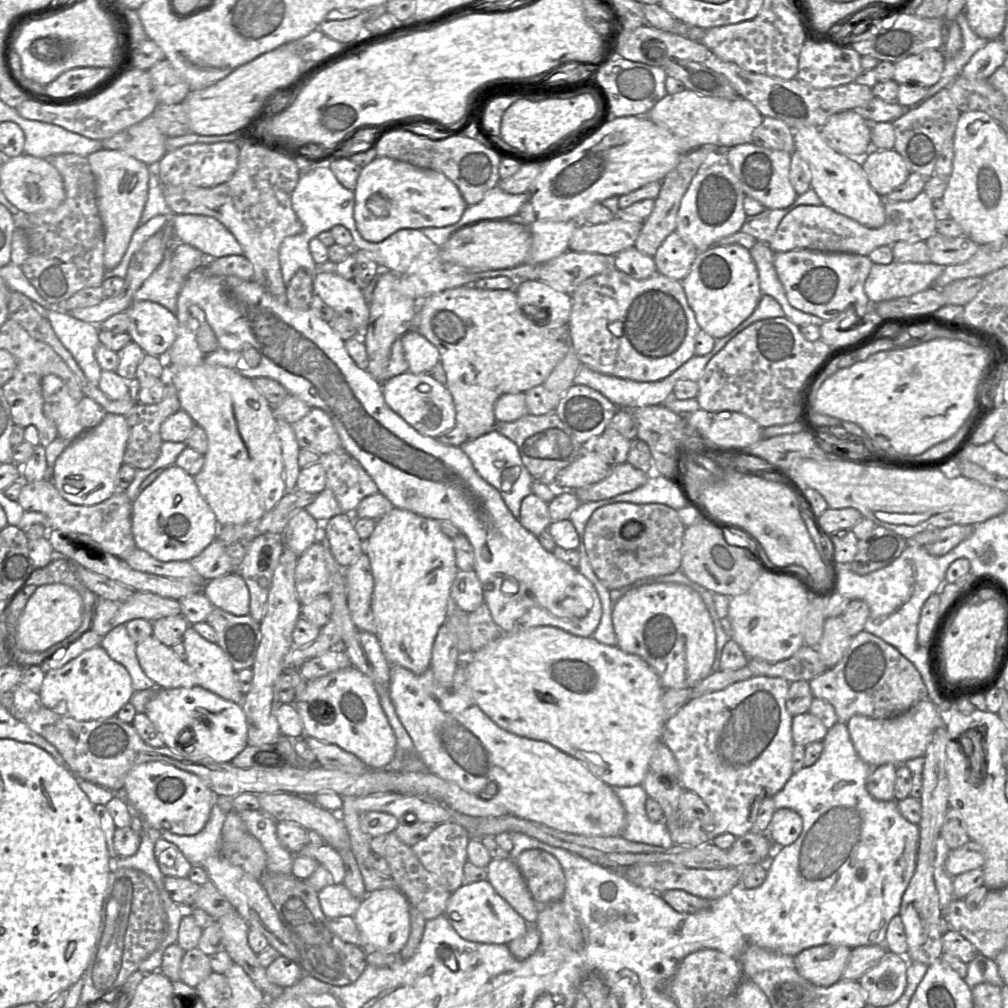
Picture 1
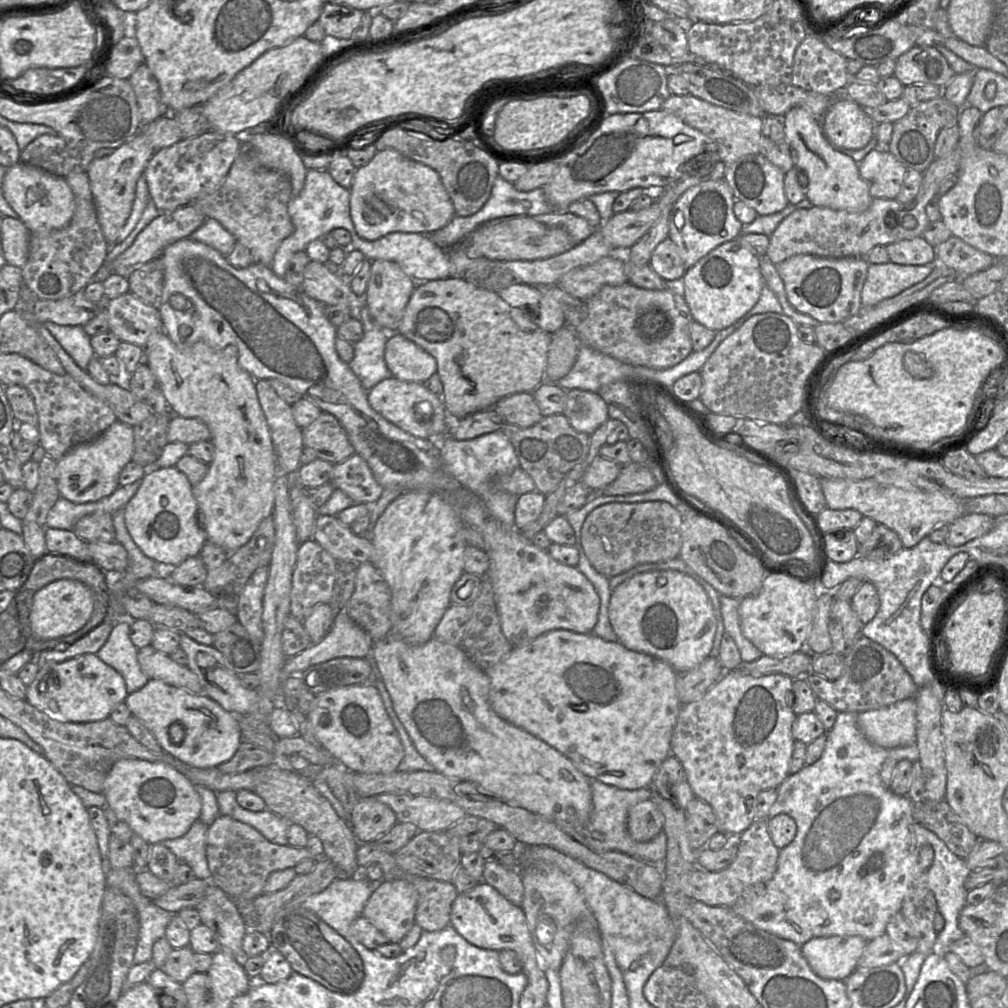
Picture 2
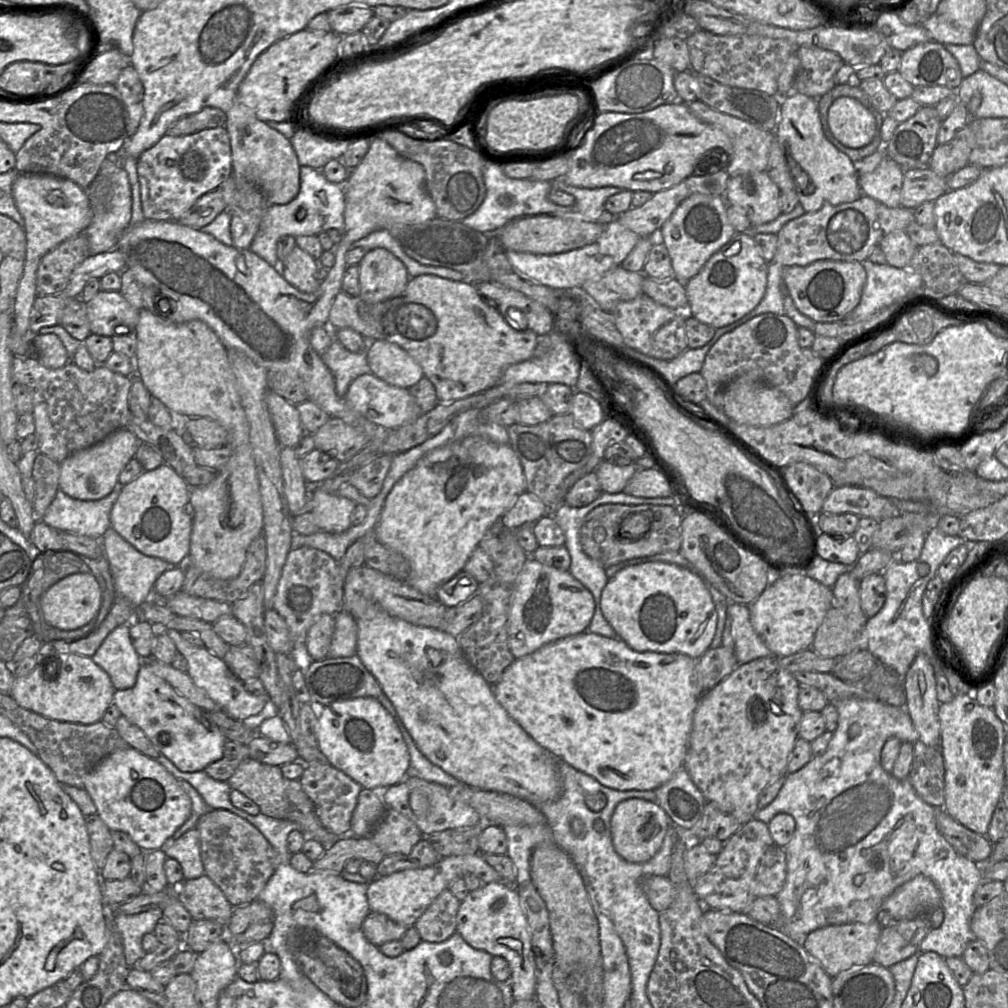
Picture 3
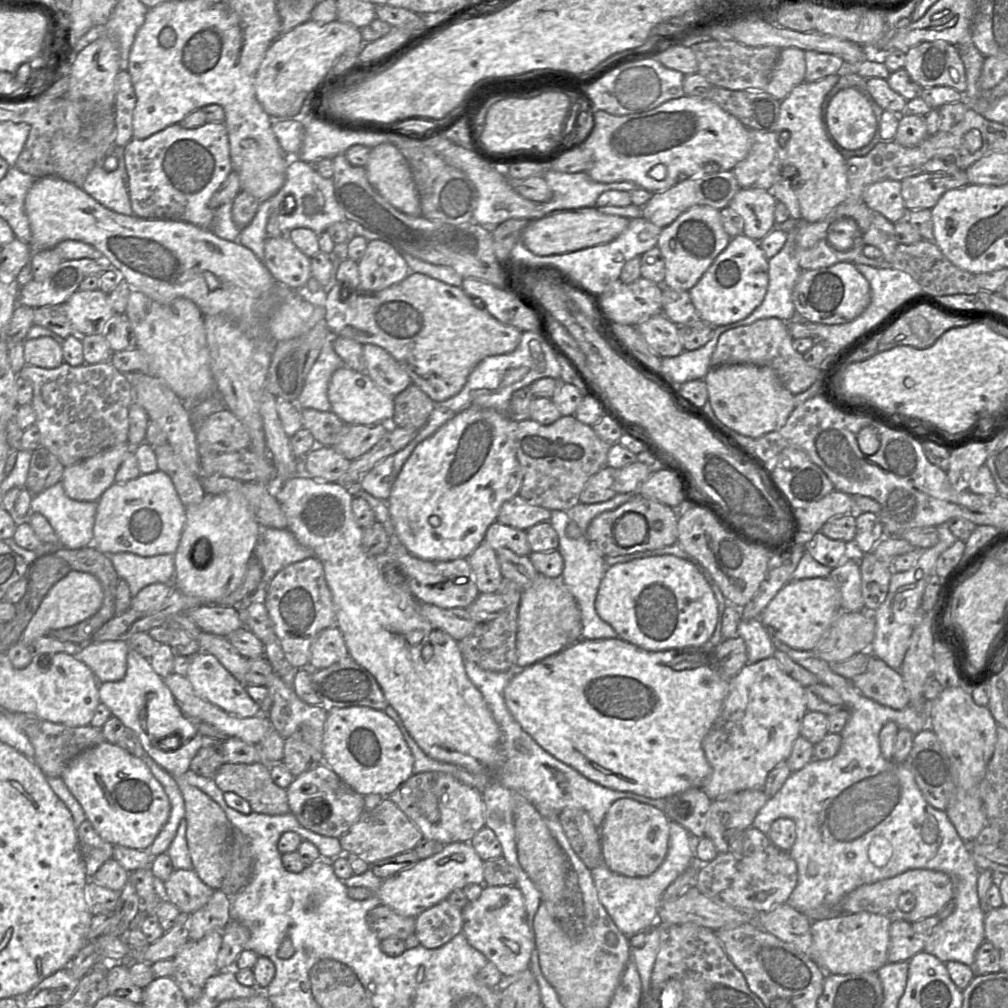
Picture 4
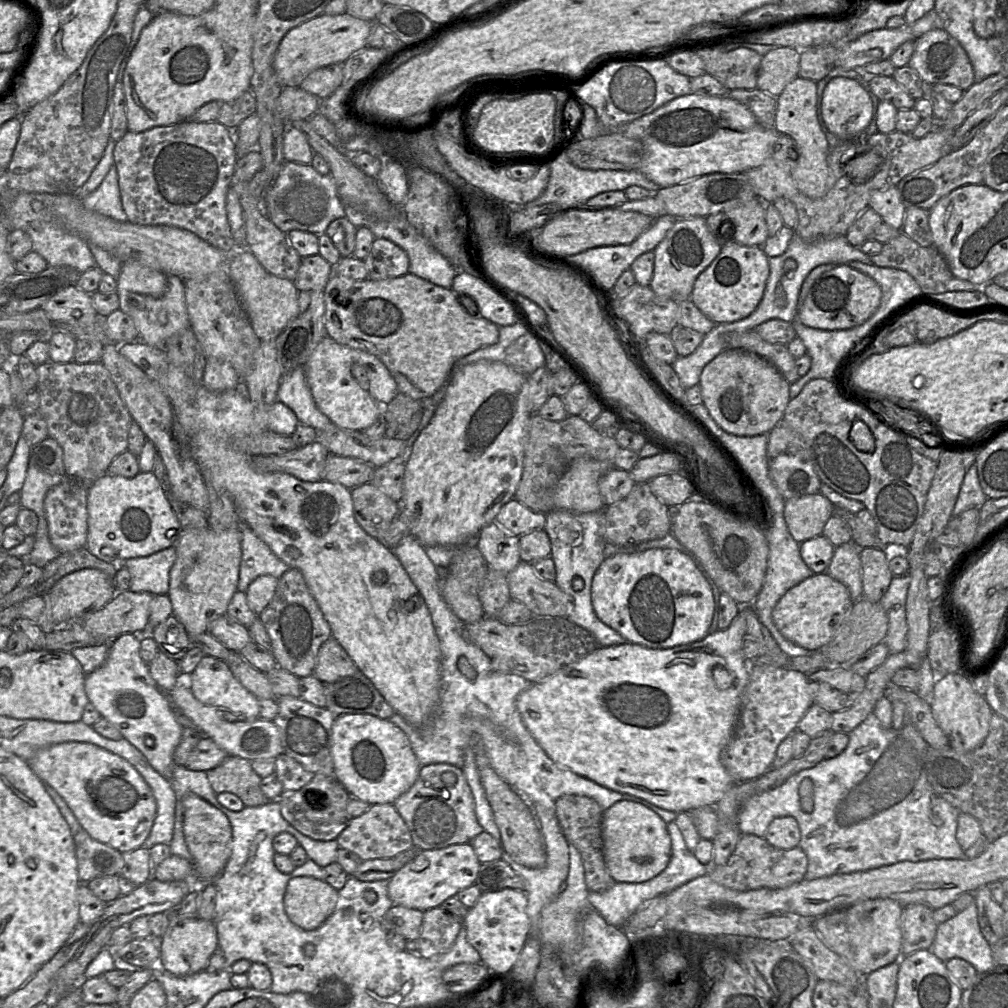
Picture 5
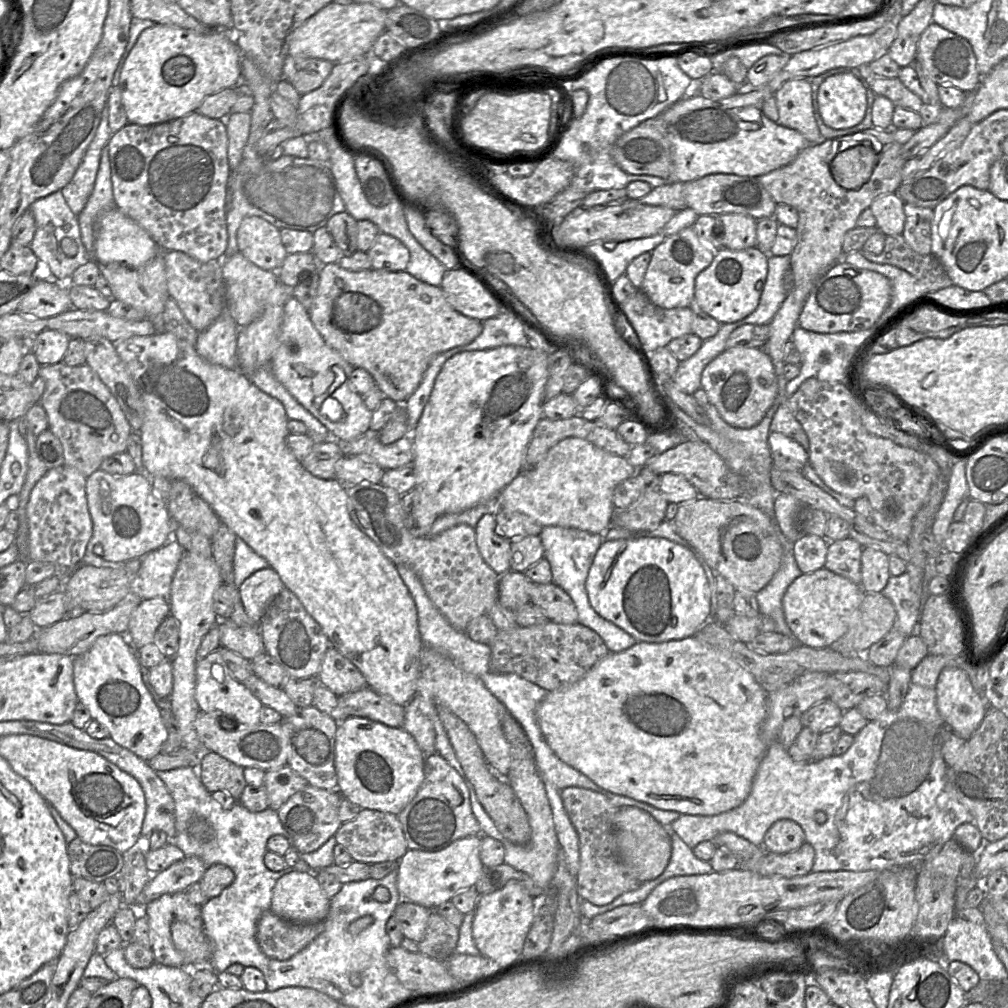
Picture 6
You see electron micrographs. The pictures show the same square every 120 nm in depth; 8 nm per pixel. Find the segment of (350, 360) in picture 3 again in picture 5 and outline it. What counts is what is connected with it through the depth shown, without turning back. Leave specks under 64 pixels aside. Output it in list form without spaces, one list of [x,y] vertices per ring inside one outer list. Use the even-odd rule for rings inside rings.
[[[303,368],[282,376],[277,401],[287,405],[301,424],[311,426],[318,433],[323,432],[331,424],[330,419],[315,404]]]

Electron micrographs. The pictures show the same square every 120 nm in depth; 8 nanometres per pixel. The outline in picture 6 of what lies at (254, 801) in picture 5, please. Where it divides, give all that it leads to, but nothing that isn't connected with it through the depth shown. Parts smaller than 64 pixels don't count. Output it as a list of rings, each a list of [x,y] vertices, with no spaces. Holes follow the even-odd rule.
[[[203,751],[197,769],[210,793],[227,791],[238,801],[247,785],[244,768],[212,751]]]

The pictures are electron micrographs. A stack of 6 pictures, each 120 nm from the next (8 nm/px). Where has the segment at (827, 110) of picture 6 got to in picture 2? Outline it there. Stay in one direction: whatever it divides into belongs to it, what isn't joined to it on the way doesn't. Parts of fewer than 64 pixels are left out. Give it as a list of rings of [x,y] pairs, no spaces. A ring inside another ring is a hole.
[[[836,99],[823,117],[822,131],[830,144],[860,150],[871,140],[875,126],[865,108],[850,99]]]

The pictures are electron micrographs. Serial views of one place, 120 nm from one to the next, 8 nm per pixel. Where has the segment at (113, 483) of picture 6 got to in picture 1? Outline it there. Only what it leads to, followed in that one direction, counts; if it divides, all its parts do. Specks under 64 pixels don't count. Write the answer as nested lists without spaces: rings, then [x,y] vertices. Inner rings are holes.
[[[177,465],[165,468],[132,502],[132,533],[136,547],[159,561],[184,561],[198,556],[217,538],[219,526],[194,477]]]

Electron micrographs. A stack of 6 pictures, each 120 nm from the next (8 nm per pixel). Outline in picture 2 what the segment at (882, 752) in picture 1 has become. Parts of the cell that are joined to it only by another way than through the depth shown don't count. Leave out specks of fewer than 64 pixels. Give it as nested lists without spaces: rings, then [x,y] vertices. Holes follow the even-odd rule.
[[[908,698],[877,710],[860,712],[857,723],[871,743],[884,748],[905,747],[916,743],[916,710],[915,699]]]

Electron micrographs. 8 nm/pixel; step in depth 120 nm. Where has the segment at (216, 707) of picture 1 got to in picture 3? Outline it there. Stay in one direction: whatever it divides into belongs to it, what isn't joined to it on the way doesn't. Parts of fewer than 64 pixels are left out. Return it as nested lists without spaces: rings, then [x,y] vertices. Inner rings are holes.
[[[145,661],[138,671],[135,685],[129,689],[116,690],[113,704],[128,721],[143,730],[160,754],[183,772],[203,771],[223,756],[227,738],[213,721],[210,712],[179,694],[166,680],[154,674]],[[161,733],[170,736],[169,744],[160,742]]]

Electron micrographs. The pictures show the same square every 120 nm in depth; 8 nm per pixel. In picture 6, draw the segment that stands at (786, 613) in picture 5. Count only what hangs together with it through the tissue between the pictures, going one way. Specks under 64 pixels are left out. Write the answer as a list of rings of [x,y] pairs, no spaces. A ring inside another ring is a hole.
[[[825,567],[802,574],[792,582],[782,599],[786,624],[799,644],[814,649],[830,647],[847,633],[864,594],[861,585]]]

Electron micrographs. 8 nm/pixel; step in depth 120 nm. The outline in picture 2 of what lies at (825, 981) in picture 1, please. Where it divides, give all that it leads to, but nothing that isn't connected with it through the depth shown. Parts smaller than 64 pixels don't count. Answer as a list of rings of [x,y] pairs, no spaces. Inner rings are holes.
[[[860,936],[817,937],[807,941],[801,949],[819,977],[845,981],[857,969],[867,942]]]

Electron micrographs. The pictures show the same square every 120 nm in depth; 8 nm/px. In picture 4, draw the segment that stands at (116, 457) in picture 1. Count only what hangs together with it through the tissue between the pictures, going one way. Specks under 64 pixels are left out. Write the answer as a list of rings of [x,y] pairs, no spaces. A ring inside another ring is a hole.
[[[128,442],[104,450],[64,469],[61,482],[66,494],[77,501],[98,501],[103,492],[115,483],[115,475],[131,448]]]

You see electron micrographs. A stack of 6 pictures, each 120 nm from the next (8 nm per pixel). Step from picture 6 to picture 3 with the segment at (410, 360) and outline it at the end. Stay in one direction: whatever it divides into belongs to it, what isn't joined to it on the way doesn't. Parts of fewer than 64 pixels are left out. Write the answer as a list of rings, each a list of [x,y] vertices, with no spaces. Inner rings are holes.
[[[429,274],[411,277],[400,295],[383,302],[371,303],[341,291],[333,301],[328,326],[332,331],[351,328],[367,341],[385,340],[400,346],[422,367],[424,377],[433,383],[441,403],[460,400],[499,385],[509,366],[532,357],[538,338],[531,330],[511,328],[496,307],[483,299],[475,284]]]

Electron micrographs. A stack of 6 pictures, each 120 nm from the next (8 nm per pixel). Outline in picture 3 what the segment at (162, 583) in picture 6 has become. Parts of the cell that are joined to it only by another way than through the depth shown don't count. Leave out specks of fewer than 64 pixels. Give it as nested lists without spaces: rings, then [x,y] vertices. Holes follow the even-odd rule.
[[[112,527],[104,533],[100,540],[104,556],[110,565],[116,595],[125,597],[131,603],[133,609],[136,609],[146,599],[155,595],[155,581],[173,565],[161,558],[141,553]]]

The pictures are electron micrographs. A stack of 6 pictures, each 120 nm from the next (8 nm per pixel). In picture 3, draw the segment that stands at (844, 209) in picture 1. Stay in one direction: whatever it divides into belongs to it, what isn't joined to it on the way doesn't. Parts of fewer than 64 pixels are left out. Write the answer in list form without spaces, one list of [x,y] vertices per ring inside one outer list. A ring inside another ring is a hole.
[[[798,92],[781,96],[779,121],[774,133],[784,144],[785,157],[790,154],[810,177],[796,191],[805,212],[816,212],[825,205],[853,202],[863,195],[854,163],[830,143],[823,132],[816,98]]]

